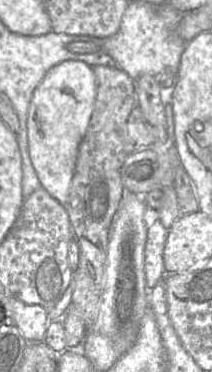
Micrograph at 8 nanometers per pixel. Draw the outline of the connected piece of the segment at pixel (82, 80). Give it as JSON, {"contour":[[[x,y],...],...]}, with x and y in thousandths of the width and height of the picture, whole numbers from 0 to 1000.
{"contour":[[[368,161],[250,177],[156,245],[127,312],[127,376],[146,438],[193,500],[288,551],[325,524],[377,384],[406,358],[448,277],[434,180]]]}

